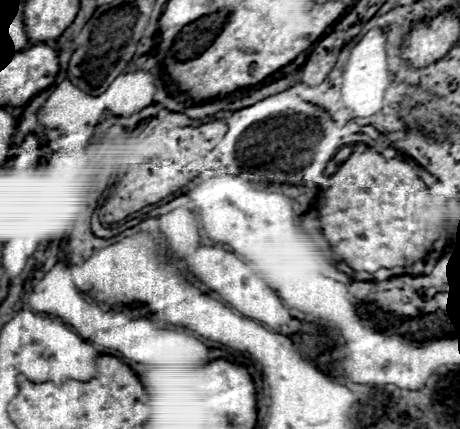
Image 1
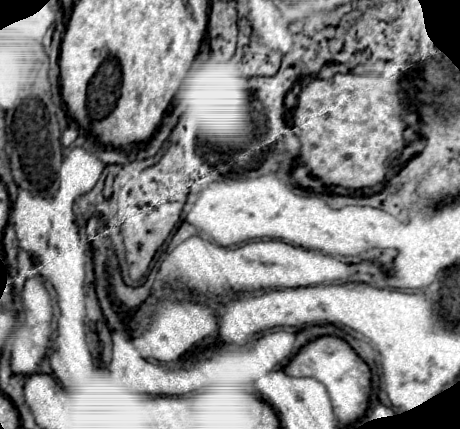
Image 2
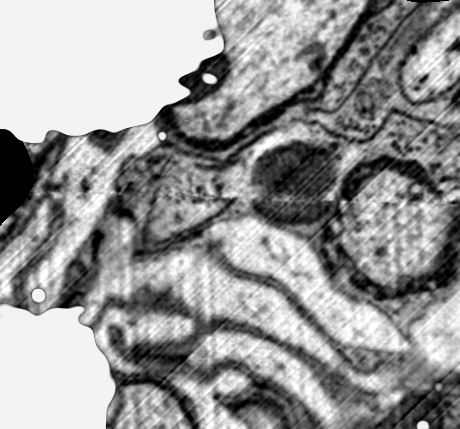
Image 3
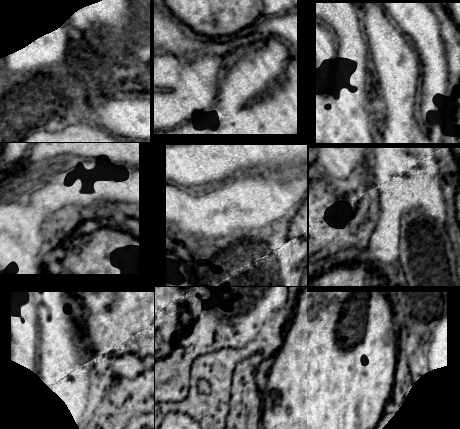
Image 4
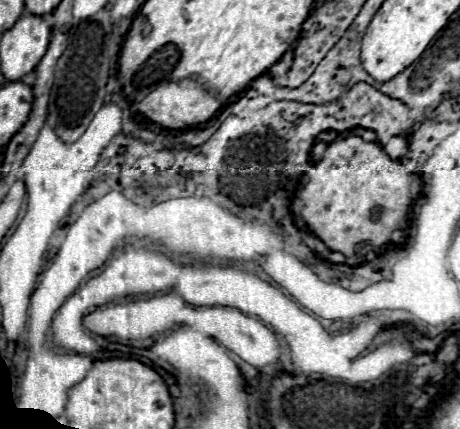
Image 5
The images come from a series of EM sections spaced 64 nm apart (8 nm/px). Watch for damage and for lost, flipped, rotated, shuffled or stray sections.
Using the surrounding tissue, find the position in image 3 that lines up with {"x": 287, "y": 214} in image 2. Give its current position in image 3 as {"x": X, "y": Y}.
{"x": 305, "y": 271}

